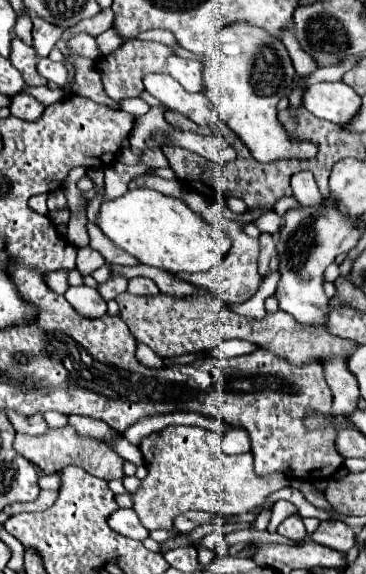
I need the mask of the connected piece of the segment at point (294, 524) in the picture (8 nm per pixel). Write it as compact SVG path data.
M290 515L280 527L278 527L278 533L290 541L294 541L296 545L302 545L304 539L306 539L306 529L304 529L304 523L302 523L302 517L300 515Z

